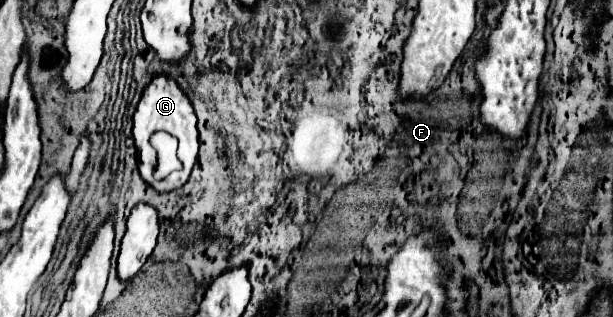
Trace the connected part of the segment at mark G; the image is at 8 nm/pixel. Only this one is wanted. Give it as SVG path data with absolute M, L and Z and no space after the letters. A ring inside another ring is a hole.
M158 75L158 77L152 79L152 83L146 87L146 91L144 91L144 95L138 103L138 109L134 113L134 141L136 141L136 147L150 147L148 139L154 131L166 131L180 141L178 159L182 161L182 171L172 173L162 181L152 181L152 169L150 167L144 167L144 169L140 167L140 175L158 193L170 193L170 191L180 189L188 181L190 171L192 171L192 167L196 163L196 157L198 157L200 141L198 141L198 129L196 129L196 115L194 115L194 109L192 109L188 97L184 95L184 91L180 91L176 87L176 83L172 83L172 79L168 79L164 75Z

